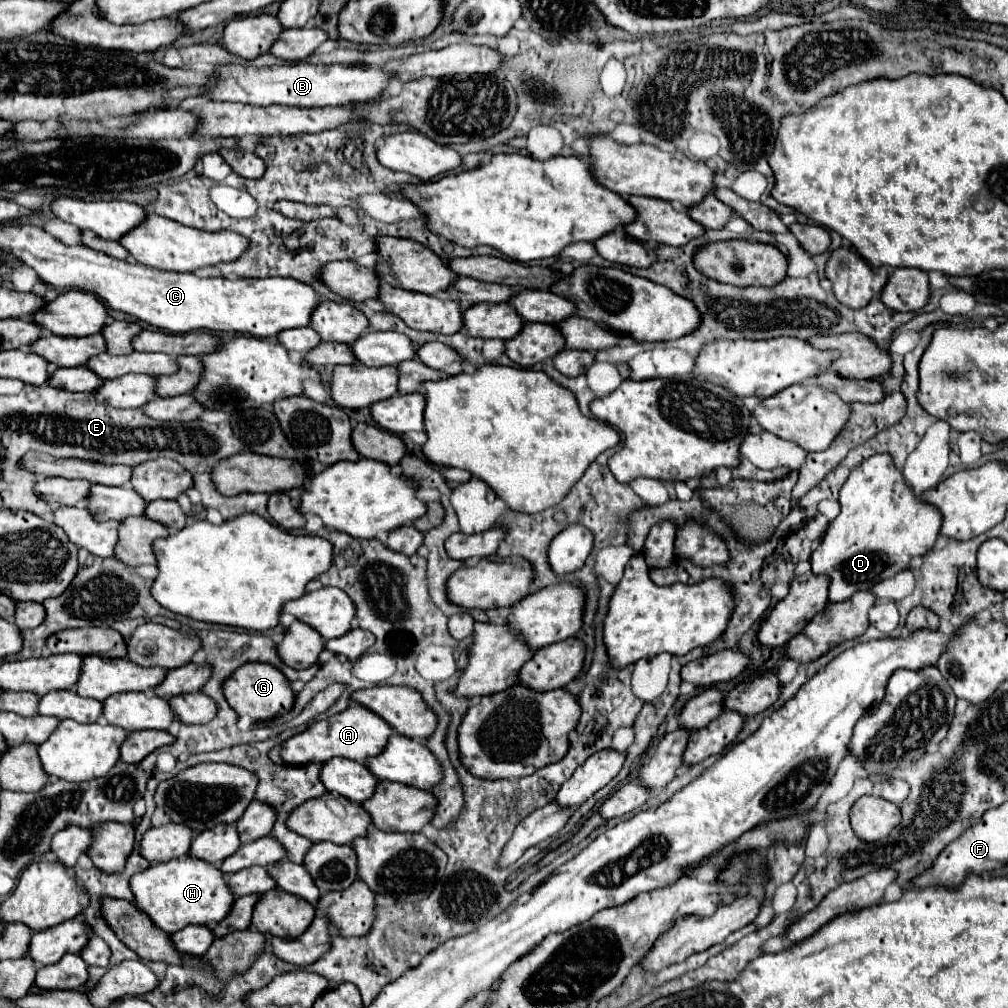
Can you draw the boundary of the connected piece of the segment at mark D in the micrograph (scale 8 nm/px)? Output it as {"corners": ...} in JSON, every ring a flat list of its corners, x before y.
{"corners":[[873,455,853,469,839,495,841,513,827,527,821,545,811,553,811,571,829,577,829,603,847,601,857,591,867,591,879,581,909,569,913,557,923,557,935,545,941,513,925,505,893,469,889,455]]}

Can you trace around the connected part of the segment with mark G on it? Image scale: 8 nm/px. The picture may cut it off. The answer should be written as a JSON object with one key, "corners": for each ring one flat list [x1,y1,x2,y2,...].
{"corners":[[245,663,245,665,241,665,223,683,223,695,237,715,249,715,255,723,269,721,277,715,287,713,295,701,295,693,291,691,285,675,267,663]]}

